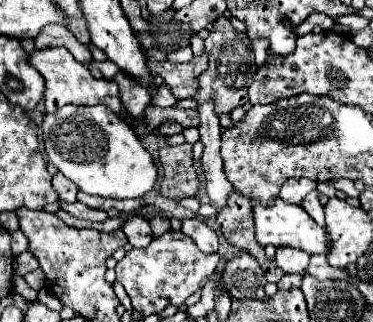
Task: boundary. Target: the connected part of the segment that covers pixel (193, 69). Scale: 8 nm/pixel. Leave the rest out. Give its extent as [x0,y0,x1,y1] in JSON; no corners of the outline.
[143,49,207,99]

